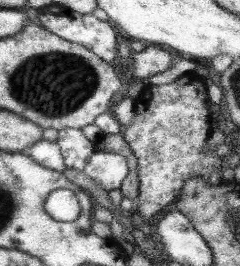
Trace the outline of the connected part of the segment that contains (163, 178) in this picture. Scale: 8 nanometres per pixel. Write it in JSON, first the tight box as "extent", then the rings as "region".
{"extent":[123,73,224,222],"region":[[[199,73],[180,75],[169,84],[154,85],[145,88],[134,100],[133,119],[124,125],[123,137],[129,145],[131,153],[136,157],[138,165],[138,194],[134,207],[145,222],[149,217],[157,215],[165,205],[173,203],[188,177],[207,177],[212,171],[223,167],[224,159],[215,154],[203,152],[210,132],[208,97],[203,81],[197,81]]]}

